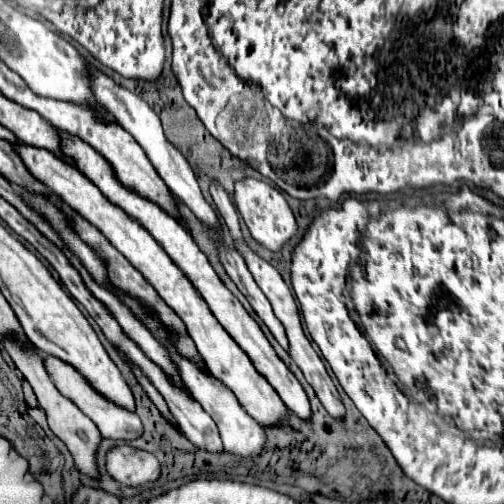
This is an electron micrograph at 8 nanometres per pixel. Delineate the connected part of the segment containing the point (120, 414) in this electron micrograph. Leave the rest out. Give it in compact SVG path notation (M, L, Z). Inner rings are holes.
M47 356L45 368L47 368L47 374L53 378L55 386L59 388L59 392L63 396L67 396L69 400L73 400L79 406L79 410L83 410L97 424L97 428L101 430L101 434L105 438L111 438L111 440L117 440L117 442L131 442L131 440L137 440L137 438L143 436L143 424L141 424L139 416L133 414L133 412L123 412L123 408L119 408L119 406L111 404L109 400L105 400L103 396L99 396L83 380L83 376L79 376L79 372L75 372L75 368L67 366L65 362L61 362L59 358L53 358L53 356Z

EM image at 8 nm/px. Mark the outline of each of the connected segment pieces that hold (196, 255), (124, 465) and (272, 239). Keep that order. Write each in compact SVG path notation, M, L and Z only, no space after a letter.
M59 132L59 134L61 134L61 140L63 140L63 152L69 158L75 160L77 170L83 172L95 186L99 186L99 190L107 196L107 200L111 200L115 206L123 208L131 218L135 218L143 228L147 228L147 232L161 244L161 248L169 254L169 258L177 264L177 268L191 280L191 284L203 296L203 300L207 302L207 306L213 312L213 316L221 322L221 326L247 352L247 356L251 358L251 362L257 368L257 372L275 388L275 392L281 396L281 400L285 402L285 406L297 418L301 418L305 422L311 420L311 404L309 404L307 392L303 390L303 386L299 384L299 380L295 378L295 374L291 372L291 368L277 356L275 348L271 346L271 342L263 334L261 326L247 314L247 310L243 308L243 304L221 282L221 278L217 276L217 272L209 264L207 256L197 248L197 244L187 234L187 230L175 218L167 216L167 212L163 212L161 208L155 208L155 204L147 204L147 200L139 200L139 196L135 196L133 192L127 192L127 188L123 188L119 184L119 180L115 180L115 176L111 176L111 168L107 168L107 160L103 160L103 156L99 156L99 152L95 152L87 142L83 142L83 140L79 140L79 138L71 136L71 134L65 134L65 132Z
M121 444L107 454L107 472L125 486L141 486L159 480L161 464L145 450Z
M245 178L241 182L235 182L235 206L237 206L239 214L243 216L251 236L273 252L279 252L281 246L289 238L293 238L297 232L297 222L295 222L293 212L287 204L285 196L281 194L281 190L273 184L267 184L263 180L255 180L255 178Z

